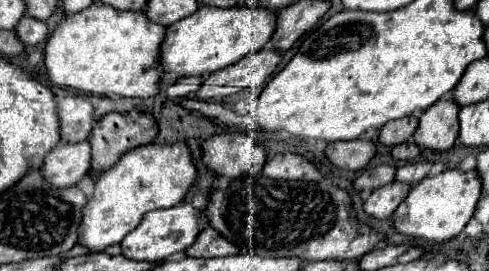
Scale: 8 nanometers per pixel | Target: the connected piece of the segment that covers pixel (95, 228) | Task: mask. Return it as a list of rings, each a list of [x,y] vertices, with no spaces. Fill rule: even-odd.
[[[149,143],[127,151],[111,169],[103,171],[97,179],[95,193],[83,211],[79,243],[93,253],[121,243],[123,237],[141,223],[145,213],[179,205],[195,183],[195,177],[197,167],[191,161],[191,149],[187,147],[187,143]]]

